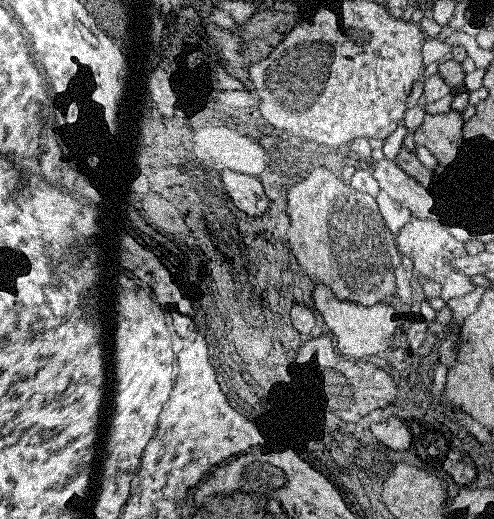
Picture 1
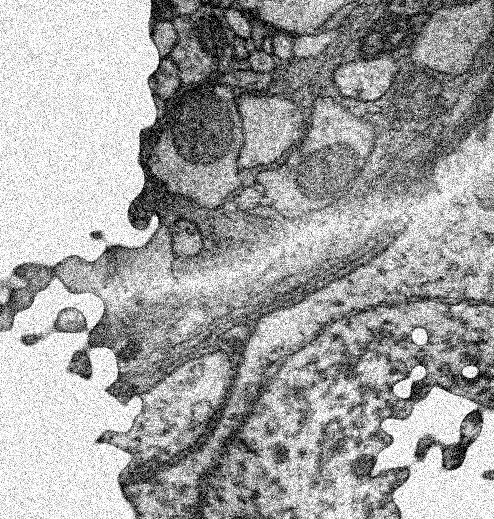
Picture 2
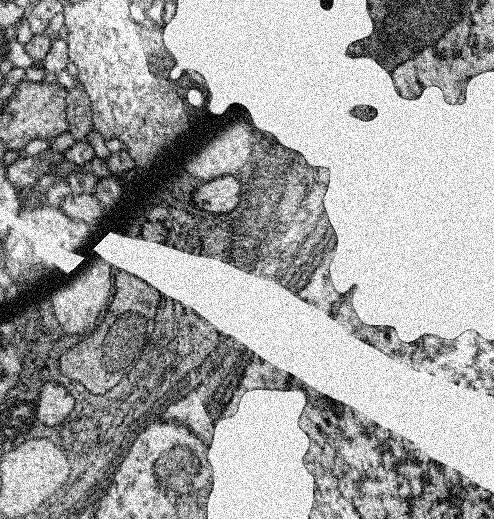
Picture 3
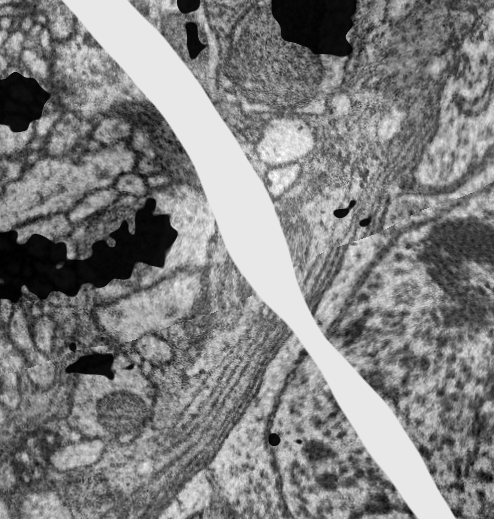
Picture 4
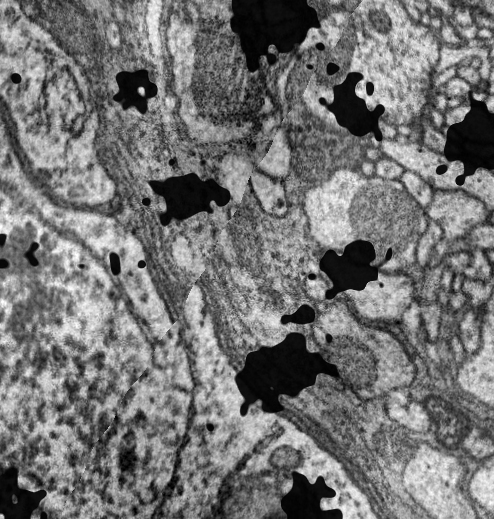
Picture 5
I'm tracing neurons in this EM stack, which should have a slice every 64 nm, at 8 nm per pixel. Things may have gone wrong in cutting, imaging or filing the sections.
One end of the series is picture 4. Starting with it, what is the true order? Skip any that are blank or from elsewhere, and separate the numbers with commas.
4, 5, 1, 3, 2

